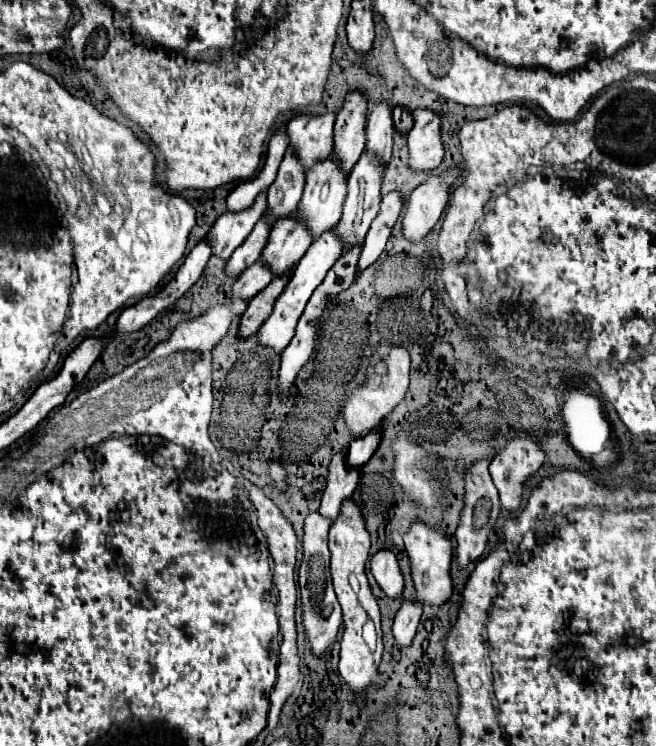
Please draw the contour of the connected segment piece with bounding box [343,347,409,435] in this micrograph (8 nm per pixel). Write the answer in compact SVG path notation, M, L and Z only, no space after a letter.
M379 347L373 353L373 363L375 361L387 361L389 371L385 375L377 375L373 367L367 369L367 383L363 387L359 387L355 391L355 395L349 399L349 403L343 409L345 415L345 423L349 425L349 429L355 435L361 435L373 427L377 427L381 423L381 419L385 419L405 397L407 387L409 387L409 353L403 347Z

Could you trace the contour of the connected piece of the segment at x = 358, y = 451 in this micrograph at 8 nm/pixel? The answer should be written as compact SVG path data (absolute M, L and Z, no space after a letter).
M377 427L377 429L373 429L373 431L369 431L365 437L357 437L355 441L351 441L349 453L347 453L347 463L355 465L355 467L365 465L365 463L371 459L373 451L379 447L381 433L383 433L381 427Z

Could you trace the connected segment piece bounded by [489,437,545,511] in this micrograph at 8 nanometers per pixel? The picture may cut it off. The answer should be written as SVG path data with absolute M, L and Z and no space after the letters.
M527 437L509 439L501 447L501 451L491 461L489 471L499 491L503 509L507 511L519 509L523 483L543 465L543 461L545 461L543 449Z

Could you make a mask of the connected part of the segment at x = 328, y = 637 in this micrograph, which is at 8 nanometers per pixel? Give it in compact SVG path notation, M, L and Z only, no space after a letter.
M311 511L305 517L305 535L303 535L303 559L299 565L299 589L301 589L301 601L303 601L303 623L305 633L311 643L311 649L315 655L323 655L333 641L337 639L337 631L343 623L341 617L341 605L337 603L333 583L331 583L331 571L329 571L329 549L327 549L327 531L329 531L331 519L323 517L319 511Z

